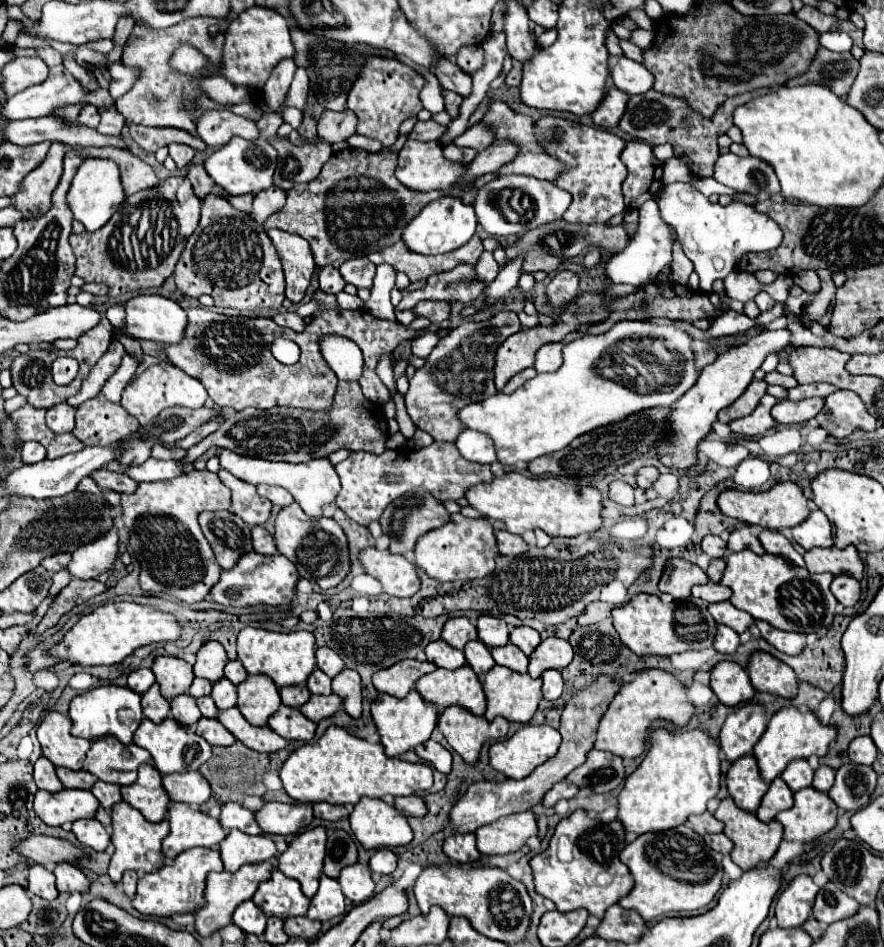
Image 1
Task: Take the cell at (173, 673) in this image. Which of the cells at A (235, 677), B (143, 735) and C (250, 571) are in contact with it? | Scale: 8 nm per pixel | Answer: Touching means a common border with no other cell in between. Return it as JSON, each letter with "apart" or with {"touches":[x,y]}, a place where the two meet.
{"A":"apart","B":"apart","C":"apart"}

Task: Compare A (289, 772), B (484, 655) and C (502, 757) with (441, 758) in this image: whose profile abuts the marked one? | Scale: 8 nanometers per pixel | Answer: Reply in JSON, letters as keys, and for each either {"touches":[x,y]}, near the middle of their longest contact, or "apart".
{"A":{"touches":[428,764]},"B":"apart","C":"apart"}

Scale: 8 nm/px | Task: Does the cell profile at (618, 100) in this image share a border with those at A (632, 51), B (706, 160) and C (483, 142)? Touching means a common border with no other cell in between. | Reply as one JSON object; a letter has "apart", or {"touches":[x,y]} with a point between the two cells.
{"A":"apart","B":{"touches":[624,111]},"C":"apart"}

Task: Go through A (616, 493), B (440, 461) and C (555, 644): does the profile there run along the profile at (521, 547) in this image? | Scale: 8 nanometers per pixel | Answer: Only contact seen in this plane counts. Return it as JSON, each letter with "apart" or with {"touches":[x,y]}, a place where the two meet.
{"A":"apart","B":"apart","C":"apart"}

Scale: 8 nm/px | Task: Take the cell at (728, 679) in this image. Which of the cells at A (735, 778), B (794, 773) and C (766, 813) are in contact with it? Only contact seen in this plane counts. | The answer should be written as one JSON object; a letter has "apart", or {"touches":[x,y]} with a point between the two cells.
{"A":"apart","B":"apart","C":"apart"}

